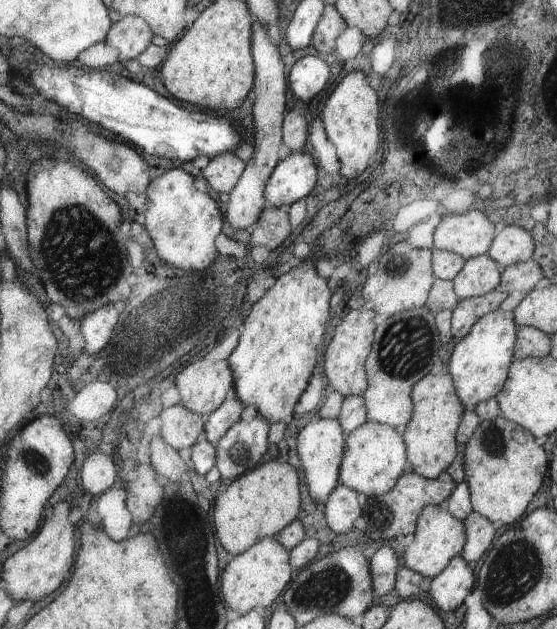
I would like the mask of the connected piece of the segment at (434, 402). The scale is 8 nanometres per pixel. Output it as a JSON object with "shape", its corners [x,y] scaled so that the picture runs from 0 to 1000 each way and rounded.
{"shape":[[[768,593],[740,615],[740,641],[743,657],[736,669],[718,682],[718,692],[725,695],[732,714],[736,752],[747,752],[768,765],[783,765],[783,758],[790,758],[819,727],[819,704],[837,707],[865,666],[847,650],[837,650],[829,644],[808,596]]]}

